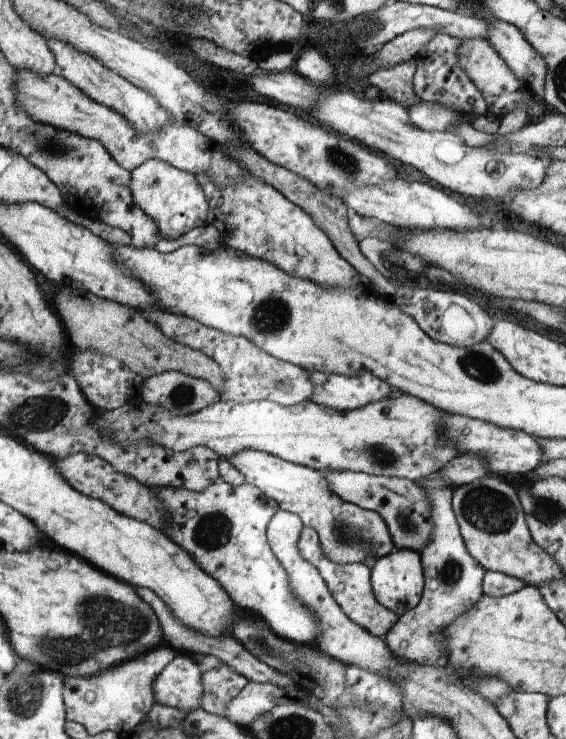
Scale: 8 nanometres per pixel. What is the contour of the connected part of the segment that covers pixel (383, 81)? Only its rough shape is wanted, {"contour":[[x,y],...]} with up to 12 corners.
{"contour":[[415,58],[369,72],[366,83],[409,109],[419,103]]}

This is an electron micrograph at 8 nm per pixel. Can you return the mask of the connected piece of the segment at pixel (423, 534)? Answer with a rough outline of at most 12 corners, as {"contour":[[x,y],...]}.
{"contour":[[318,472],[342,500],[379,513],[396,549],[434,540],[419,483],[365,472]]}

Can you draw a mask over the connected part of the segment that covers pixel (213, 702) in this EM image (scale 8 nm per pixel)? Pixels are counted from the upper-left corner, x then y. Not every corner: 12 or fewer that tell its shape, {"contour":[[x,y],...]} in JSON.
{"contour":[[226,664],[202,676],[201,707],[224,717],[247,678]]}

